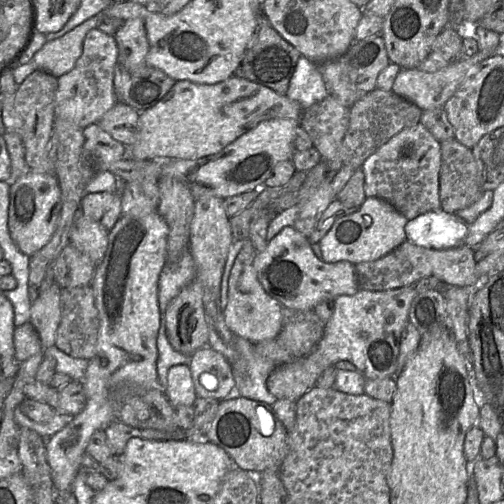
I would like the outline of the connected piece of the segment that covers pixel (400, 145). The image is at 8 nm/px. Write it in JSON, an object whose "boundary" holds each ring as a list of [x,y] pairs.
{"boundary":[[[421,122],[394,135],[364,161],[362,169],[366,196],[386,200],[408,220],[441,210],[439,198],[441,145]]]}

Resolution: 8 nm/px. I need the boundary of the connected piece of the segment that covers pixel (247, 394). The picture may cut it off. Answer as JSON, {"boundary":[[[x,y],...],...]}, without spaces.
{"boundary":[[[236,336],[236,349],[247,362],[245,374],[236,374],[234,395],[273,406],[277,398],[268,390],[267,379],[277,365],[269,358],[261,356],[250,341]]]}

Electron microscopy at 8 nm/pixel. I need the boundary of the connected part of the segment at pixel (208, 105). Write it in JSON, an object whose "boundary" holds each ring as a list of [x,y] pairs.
{"boundary":[[[236,76],[216,84],[180,80],[154,106],[140,112],[139,138],[125,148],[125,158],[199,159],[224,149],[264,120],[300,120],[303,109],[294,100],[262,84]]]}

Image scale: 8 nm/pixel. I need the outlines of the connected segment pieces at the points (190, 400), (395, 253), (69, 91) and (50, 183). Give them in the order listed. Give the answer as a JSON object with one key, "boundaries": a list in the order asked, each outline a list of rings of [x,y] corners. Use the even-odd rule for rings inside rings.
{"boundaries":[[[[178,364],[168,371],[165,393],[170,403],[176,406],[193,406],[197,394],[189,365]]],[[[405,241],[389,254],[371,261],[355,265],[356,275],[360,289],[370,291],[386,291],[405,287],[419,280],[434,276],[443,285],[460,288],[473,288],[484,276],[477,271],[475,249],[462,246],[447,250],[436,250]]],[[[99,28],[91,29],[85,36],[83,51],[74,68],[58,77],[55,96],[55,118],[72,121],[81,128],[97,123],[119,101],[114,91],[118,47],[114,35]]],[[[31,170],[9,185],[9,232],[19,250],[31,256],[50,241],[56,230],[62,204],[58,179],[54,174]]]]}

